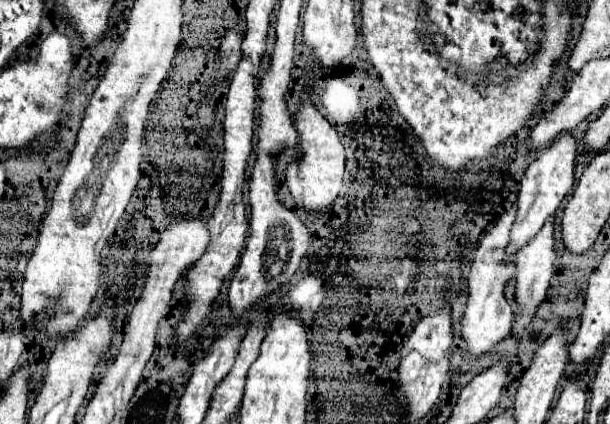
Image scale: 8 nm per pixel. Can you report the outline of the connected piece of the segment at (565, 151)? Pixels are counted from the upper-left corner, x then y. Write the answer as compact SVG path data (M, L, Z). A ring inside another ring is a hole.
M559 136L547 150L543 150L527 168L523 180L521 180L521 190L517 198L517 216L511 226L511 236L509 244L505 248L505 254L511 258L515 256L523 246L527 246L541 226L547 222L549 216L557 212L557 208L563 204L565 196L573 188L575 180L575 150L577 150L577 140L573 136Z

